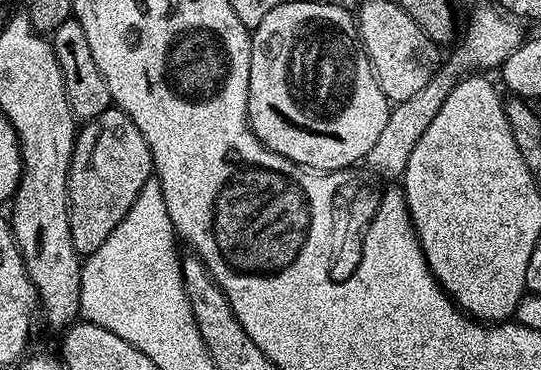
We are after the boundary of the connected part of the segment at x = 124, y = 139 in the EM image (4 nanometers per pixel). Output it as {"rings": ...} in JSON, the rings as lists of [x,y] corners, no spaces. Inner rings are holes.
{"rings":[[[112,105],[97,117],[86,120],[78,128],[75,148],[69,165],[67,182],[67,208],[69,209],[69,233],[73,237],[73,249],[80,256],[92,255],[117,229],[121,217],[129,213],[137,193],[148,186],[147,178],[153,175],[149,145],[141,137],[141,129],[118,107]]]}

